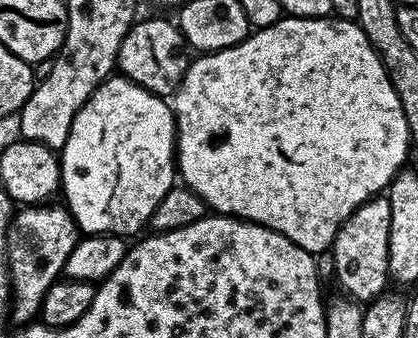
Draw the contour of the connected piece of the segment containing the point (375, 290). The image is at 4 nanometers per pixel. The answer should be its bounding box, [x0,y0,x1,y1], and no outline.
[329,194,389,302]

